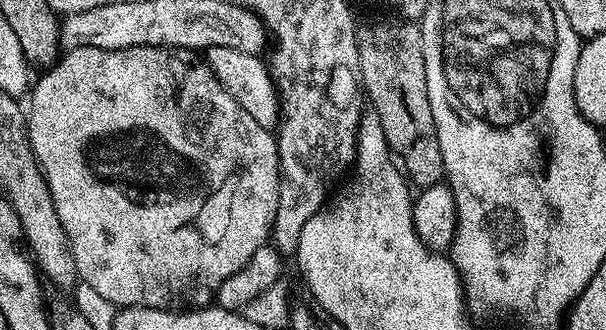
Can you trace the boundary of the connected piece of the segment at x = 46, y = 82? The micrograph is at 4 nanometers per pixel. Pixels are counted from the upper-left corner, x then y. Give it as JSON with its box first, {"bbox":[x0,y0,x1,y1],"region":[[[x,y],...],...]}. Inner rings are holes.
{"bbox":[26,47,280,311],"region":[[[79,47],[73,51],[64,51],[56,62],[41,74],[44,76],[37,83],[35,80],[30,91],[32,104],[26,107],[28,140],[32,146],[34,157],[46,177],[50,197],[54,199],[54,209],[58,211],[58,221],[62,221],[62,229],[66,229],[66,237],[70,241],[74,253],[77,276],[87,285],[90,285],[99,296],[106,297],[108,301],[120,309],[149,307],[150,309],[167,311],[169,309],[195,309],[209,306],[215,300],[218,289],[222,289],[222,281],[226,281],[226,277],[232,277],[234,273],[238,273],[238,269],[242,269],[242,265],[246,265],[246,261],[250,261],[250,257],[254,257],[254,253],[258,253],[258,249],[269,242],[272,233],[272,222],[280,204],[280,158],[276,148],[276,135],[269,128],[258,125],[258,121],[254,121],[254,117],[250,117],[250,113],[246,113],[246,109],[242,109],[242,105],[238,105],[238,101],[234,101],[230,92],[214,77],[214,73],[209,69],[207,62],[195,63],[192,59],[195,59],[193,52],[181,51],[175,47],[131,47],[130,49],[114,49],[113,51]]]}

